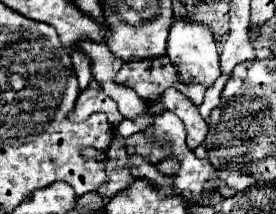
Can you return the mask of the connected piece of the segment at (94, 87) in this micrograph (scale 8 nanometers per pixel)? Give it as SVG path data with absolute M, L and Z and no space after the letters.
M92 80L92 84L80 92L74 112L70 114L70 122L84 122L94 112L104 112L112 124L120 124L124 120L124 116L116 108L116 102L102 92L96 80Z

